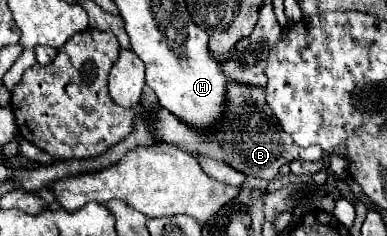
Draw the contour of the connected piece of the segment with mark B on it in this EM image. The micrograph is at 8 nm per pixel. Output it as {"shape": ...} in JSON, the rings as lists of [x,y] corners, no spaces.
{"shape":[[[228,83],[228,115],[224,119],[224,127],[216,131],[216,135],[196,135],[190,127],[184,127],[170,111],[156,111],[154,115],[156,127],[164,135],[164,143],[176,145],[188,153],[204,153],[216,159],[226,161],[234,169],[262,179],[274,179],[278,169],[284,163],[294,159],[302,161],[316,161],[322,159],[320,147],[296,147],[276,123],[272,123],[272,115],[268,115],[268,107],[264,107],[264,93],[258,87],[240,87],[238,83]]]}

